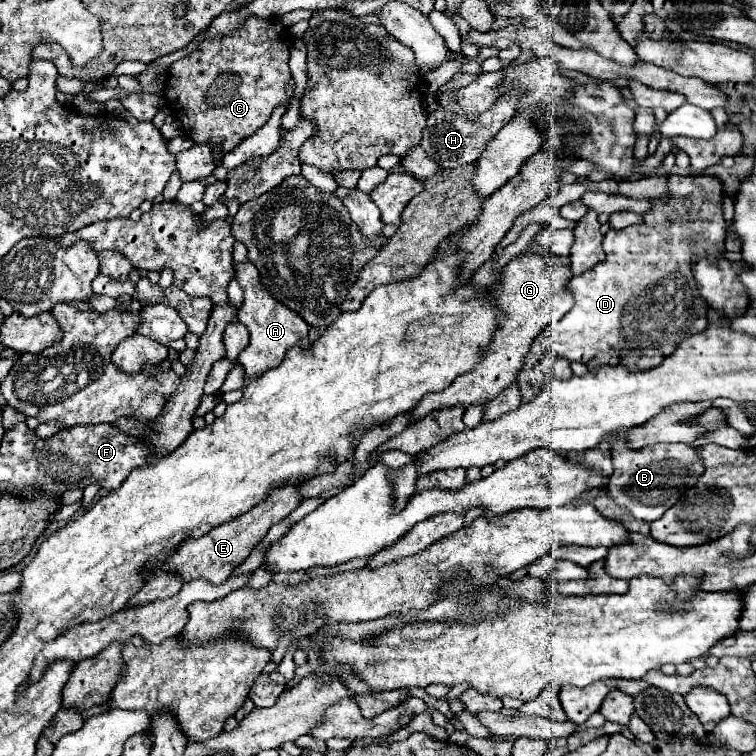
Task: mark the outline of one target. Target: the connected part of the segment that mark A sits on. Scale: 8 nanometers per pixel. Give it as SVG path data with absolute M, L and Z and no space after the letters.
M234 262L234 274L236 274L236 280L238 280L240 288L244 290L244 304L238 312L238 320L250 332L250 344L240 352L238 362L244 366L244 372L246 372L248 378L256 378L256 376L264 374L266 370L276 368L280 364L280 360L284 360L286 352L292 346L302 346L302 348L310 346L308 324L296 312L292 312L288 306L278 302L262 286L260 274L254 268L252 262Z

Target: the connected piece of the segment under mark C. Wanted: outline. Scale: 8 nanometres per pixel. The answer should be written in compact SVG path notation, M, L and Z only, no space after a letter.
M248 16L240 32L232 32L232 36L220 36L220 40L204 40L188 58L174 62L170 66L172 76L168 74L164 96L170 112L182 122L186 136L196 144L206 144L212 140L214 144L222 146L222 154L228 154L244 138L262 128L278 100L284 102L286 98L284 88L292 78L288 68L292 45L293 38L280 20L260 20L258 16Z

